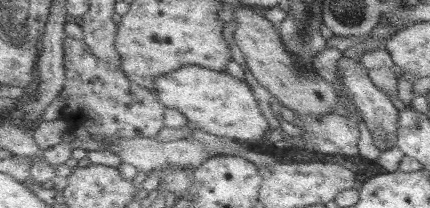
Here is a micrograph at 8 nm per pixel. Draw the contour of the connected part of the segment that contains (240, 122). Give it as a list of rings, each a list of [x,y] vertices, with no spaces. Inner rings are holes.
[[[200,65],[185,66],[176,72],[168,73],[161,76],[156,81],[156,89],[154,92],[160,97],[161,103],[166,109],[179,109],[181,113],[187,115],[189,123],[197,125],[198,129],[214,133],[223,137],[232,137],[237,141],[243,141],[246,144],[255,144],[260,141],[271,131],[271,123],[265,117],[261,103],[257,99],[257,95],[253,93],[253,89],[249,87],[246,80],[236,78],[225,72],[218,72]]]

